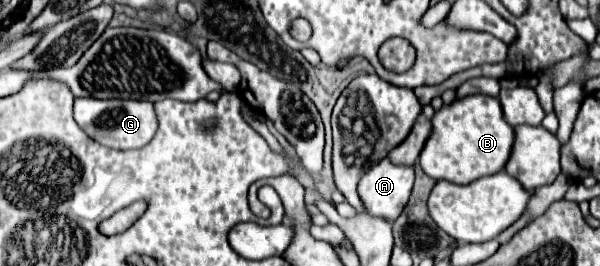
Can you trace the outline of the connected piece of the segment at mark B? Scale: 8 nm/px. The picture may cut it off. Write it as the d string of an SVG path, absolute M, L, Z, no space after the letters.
M476 94L456 98L432 116L432 132L420 152L422 170L434 180L470 184L478 178L500 172L514 144L514 128L504 120L498 98Z

